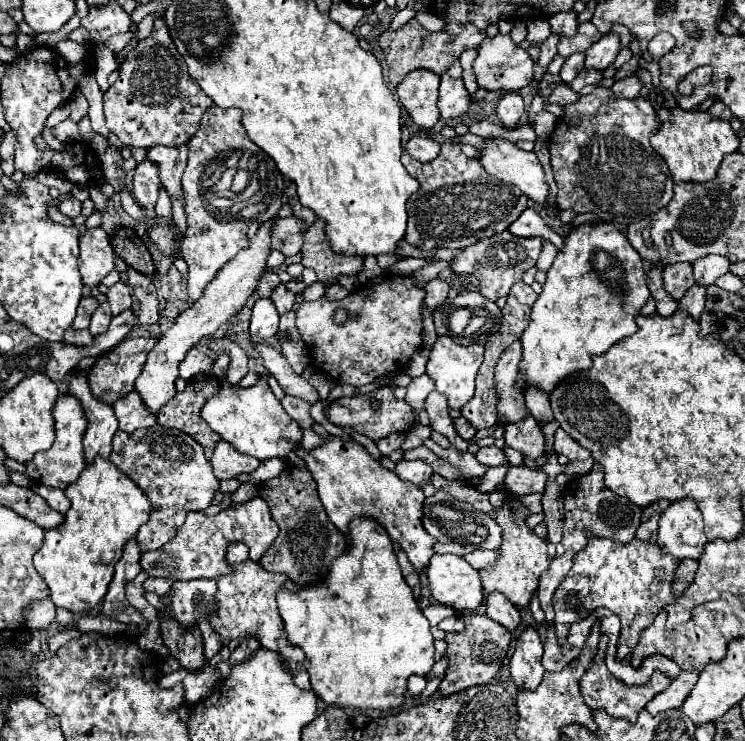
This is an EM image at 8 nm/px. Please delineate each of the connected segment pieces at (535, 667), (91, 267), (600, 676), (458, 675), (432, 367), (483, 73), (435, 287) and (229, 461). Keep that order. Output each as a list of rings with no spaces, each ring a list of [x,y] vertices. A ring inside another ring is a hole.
[[[528,627],[516,641],[510,659],[510,673],[520,689],[536,689],[544,675],[542,667],[542,641],[534,627]]]
[[[102,227],[86,229],[80,235],[80,273],[86,287],[96,287],[114,269],[114,249]]]
[[[602,635],[600,637],[600,643],[598,643],[598,651],[596,651],[596,657],[592,659],[588,671],[584,673],[584,677],[580,679],[580,691],[588,703],[590,709],[604,709],[608,715],[612,717],[624,717],[628,721],[636,721],[638,713],[644,709],[644,705],[654,697],[658,695],[660,691],[664,691],[670,683],[670,677],[666,677],[664,673],[660,671],[654,671],[652,679],[646,683],[646,685],[626,685],[622,683],[620,679],[616,679],[604,665],[604,653],[606,653],[606,643],[608,643],[608,637]]]
[[[468,611],[468,613],[462,613],[462,621],[466,625],[464,631],[446,633],[448,667],[446,667],[446,675],[440,683],[440,693],[444,697],[450,697],[450,695],[460,693],[460,691],[474,687],[474,685],[490,683],[504,661],[504,657],[508,653],[510,639],[512,639],[510,631],[504,625],[496,623],[494,619],[490,619],[486,615],[478,615],[478,613]]]
[[[442,335],[432,345],[430,359],[426,363],[426,375],[434,379],[436,391],[448,397],[448,405],[452,409],[462,409],[464,403],[474,395],[474,377],[478,373],[478,367],[482,365],[482,359],[484,359],[484,345],[478,343],[462,347],[454,343],[448,335]]]
[[[496,35],[496,37],[486,37],[478,49],[476,49],[476,59],[472,63],[474,77],[480,89],[486,91],[520,91],[526,87],[532,77],[534,77],[534,65],[530,55],[522,45],[514,45],[510,35]]]
[[[438,277],[428,281],[428,285],[426,285],[426,305],[428,305],[428,309],[434,309],[436,305],[440,305],[448,297],[448,291],[450,291],[448,281],[438,279]]]
[[[218,441],[218,445],[214,447],[210,463],[212,463],[214,475],[218,479],[232,479],[238,473],[252,473],[260,465],[260,461],[256,457],[252,457],[252,455],[240,455],[226,441]]]

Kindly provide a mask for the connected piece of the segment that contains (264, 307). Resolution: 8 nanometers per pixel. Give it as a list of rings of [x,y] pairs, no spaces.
[[[258,299],[252,309],[250,335],[258,339],[270,339],[278,333],[278,311],[270,299]]]

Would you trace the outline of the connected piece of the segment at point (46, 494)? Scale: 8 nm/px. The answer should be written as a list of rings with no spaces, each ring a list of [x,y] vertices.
[[[38,485],[38,487],[36,487],[36,493],[42,495],[42,497],[48,501],[48,505],[50,505],[52,509],[60,511],[62,515],[70,509],[70,501],[68,501],[68,497],[64,495],[62,489],[52,489],[52,487],[46,487],[46,485]]]

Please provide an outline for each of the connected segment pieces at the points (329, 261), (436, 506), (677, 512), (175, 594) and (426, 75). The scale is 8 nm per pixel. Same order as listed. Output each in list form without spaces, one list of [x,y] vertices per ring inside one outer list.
[[[318,219],[304,233],[302,265],[314,269],[318,275],[318,281],[328,283],[328,281],[336,281],[338,275],[342,275],[342,273],[356,275],[364,265],[364,257],[334,253],[328,237],[324,233],[324,223],[322,223],[322,219]]]
[[[436,491],[432,497],[426,497],[422,511],[422,525],[436,539],[434,553],[452,553],[464,557],[476,549],[498,549],[502,543],[502,531],[488,513],[480,513],[472,505],[454,499],[446,491]]]
[[[680,499],[660,515],[658,543],[676,559],[698,559],[708,543],[702,513],[694,499]]]
[[[192,579],[192,581],[174,581],[168,597],[168,605],[163,604],[152,592],[145,592],[148,602],[157,610],[168,608],[178,623],[196,625],[198,621],[208,621],[216,609],[216,581],[214,579]]]
[[[416,69],[410,71],[396,87],[400,103],[410,113],[412,121],[422,129],[434,127],[436,121],[440,119],[436,107],[438,83],[440,75],[428,69]]]

